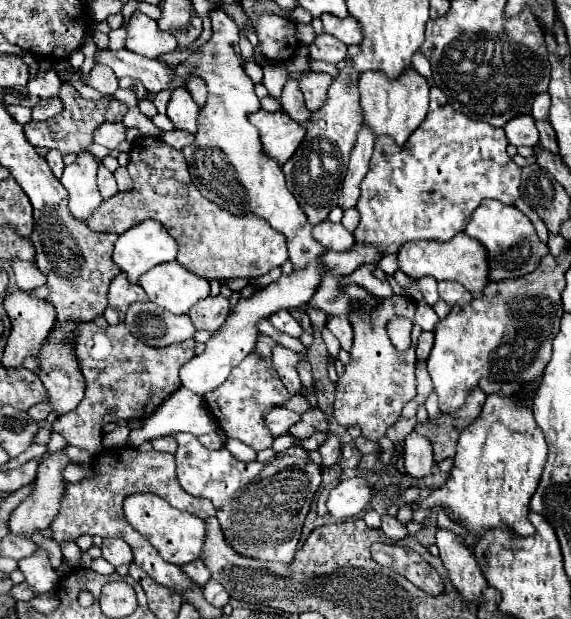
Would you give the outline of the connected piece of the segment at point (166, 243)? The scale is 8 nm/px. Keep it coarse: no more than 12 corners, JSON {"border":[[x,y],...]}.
{"border":[[146,220],[118,236],[114,262],[136,284],[176,260],[176,242]]}

